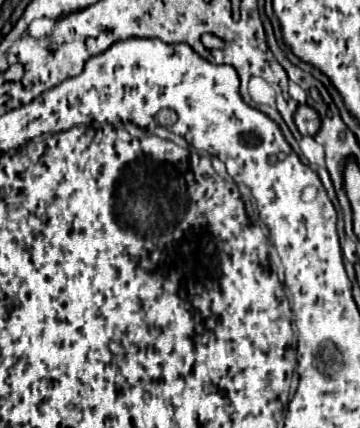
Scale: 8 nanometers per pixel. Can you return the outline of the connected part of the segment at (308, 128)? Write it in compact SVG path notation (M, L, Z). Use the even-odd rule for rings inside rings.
M298 105L294 113L294 121L302 135L314 135L320 129L320 117L316 109L312 109L310 105Z

